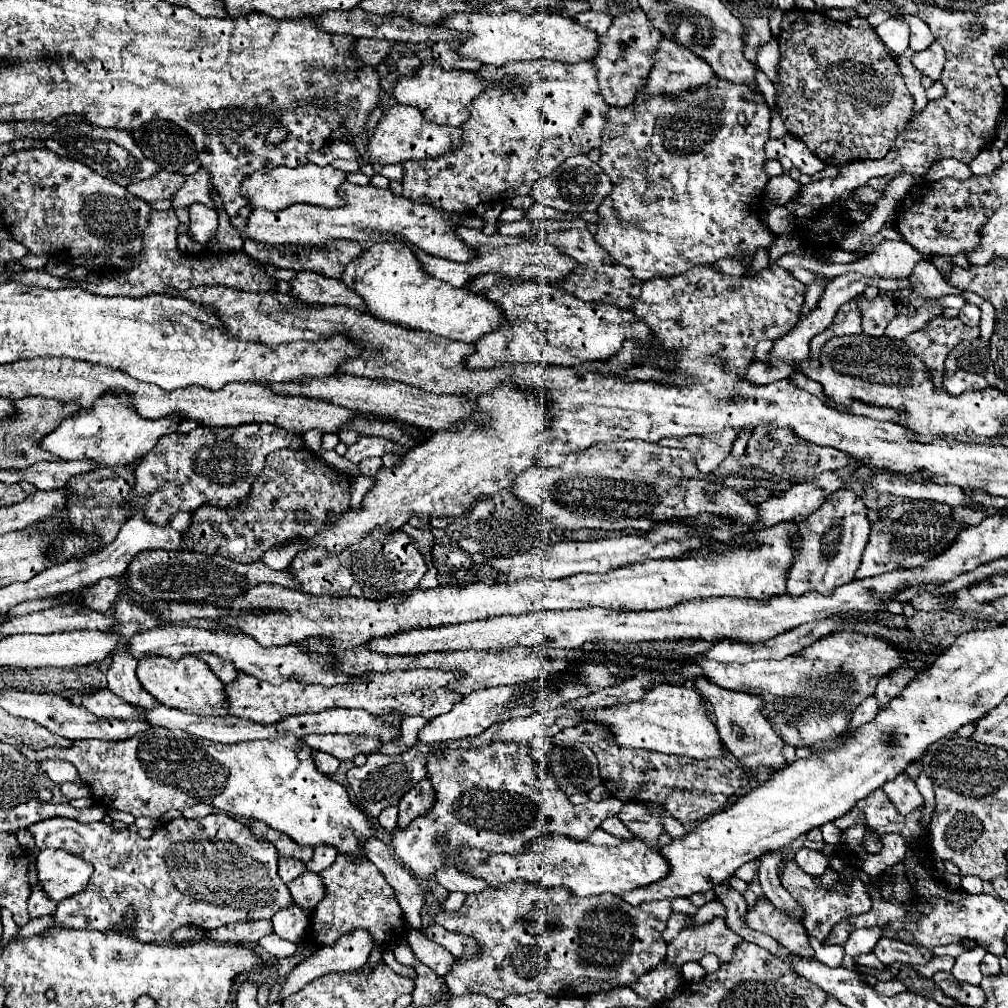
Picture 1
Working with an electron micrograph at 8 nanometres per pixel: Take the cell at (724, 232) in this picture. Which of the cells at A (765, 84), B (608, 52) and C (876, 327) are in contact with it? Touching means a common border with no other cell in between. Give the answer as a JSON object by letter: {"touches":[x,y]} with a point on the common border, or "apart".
{"A":{"touches":[766,102]},"B":{"touches":[622,106]},"C":"apart"}

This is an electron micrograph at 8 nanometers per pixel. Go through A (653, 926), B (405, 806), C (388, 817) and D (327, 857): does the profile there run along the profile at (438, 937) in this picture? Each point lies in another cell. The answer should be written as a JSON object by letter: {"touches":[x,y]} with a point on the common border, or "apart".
{"A":{"touches":[463,934]},"B":"apart","C":"apart","D":"apart"}

